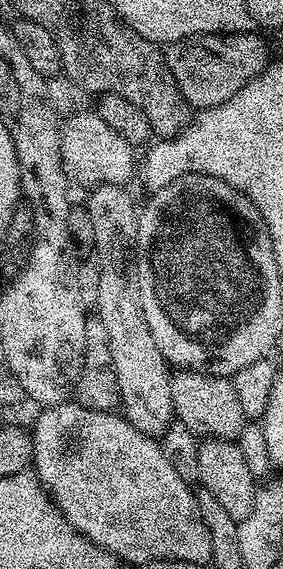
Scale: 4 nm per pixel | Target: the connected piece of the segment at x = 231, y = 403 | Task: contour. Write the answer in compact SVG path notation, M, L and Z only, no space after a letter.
M178 369L173 372L172 405L174 418L184 424L193 435L207 439L237 440L248 420L244 409L240 409L240 400L229 378L221 375L206 375L202 371Z

